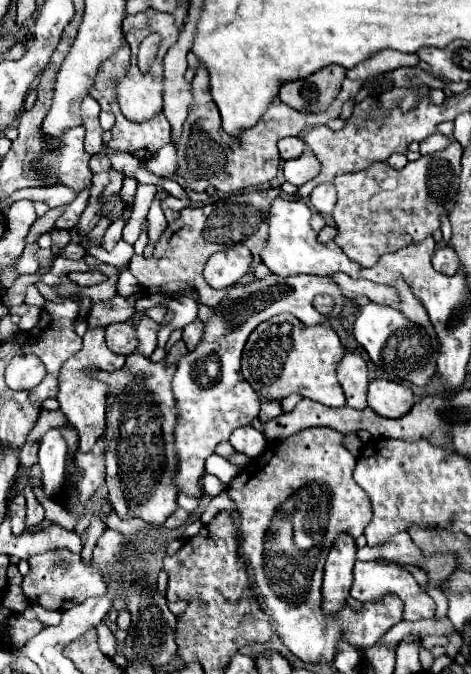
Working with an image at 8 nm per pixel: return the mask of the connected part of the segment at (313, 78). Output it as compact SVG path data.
M340 65L324 67L312 73L308 79L290 81L280 87L280 101L288 107L304 113L326 111L328 105L336 99L340 85L346 77L346 69Z

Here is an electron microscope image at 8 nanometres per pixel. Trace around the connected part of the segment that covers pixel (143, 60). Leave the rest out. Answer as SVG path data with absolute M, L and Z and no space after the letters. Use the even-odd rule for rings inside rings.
M156 33L148 35L140 43L140 51L138 51L138 67L140 67L140 71L148 71L148 67L152 65L152 59L156 57L158 47L160 47L160 35L156 35Z

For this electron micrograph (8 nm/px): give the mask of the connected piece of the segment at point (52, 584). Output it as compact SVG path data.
M54 549L54 551L46 551L40 555L32 555L28 559L30 563L30 571L24 577L22 589L26 599L32 605L40 605L44 609L64 609L70 603L84 603L84 599L94 597L94 595L104 595L106 593L106 581L104 575L100 571L94 569L92 563L82 563L80 555L74 555L66 549Z

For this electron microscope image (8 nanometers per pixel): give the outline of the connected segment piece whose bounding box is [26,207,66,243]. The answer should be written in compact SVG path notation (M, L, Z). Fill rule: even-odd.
M60 207L60 209L48 209L42 217L38 217L36 219L36 223L32 225L32 229L30 229L30 233L28 233L28 243L34 243L42 233L46 233L46 231L50 231L50 229L54 229L54 223L56 223L56 219L62 215L66 211L66 207Z

